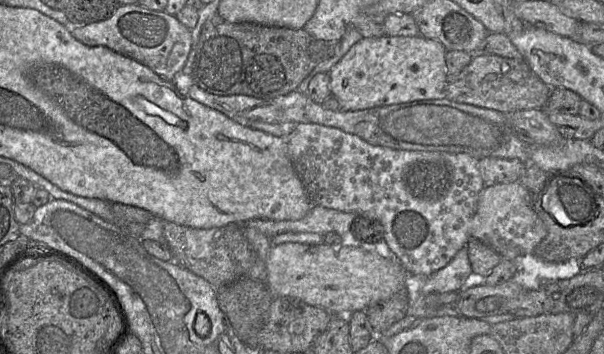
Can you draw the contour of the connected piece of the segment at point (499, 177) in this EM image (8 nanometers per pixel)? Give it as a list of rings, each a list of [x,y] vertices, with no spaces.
[[[486,157],[478,159],[485,186],[519,181],[527,164],[519,159]]]

